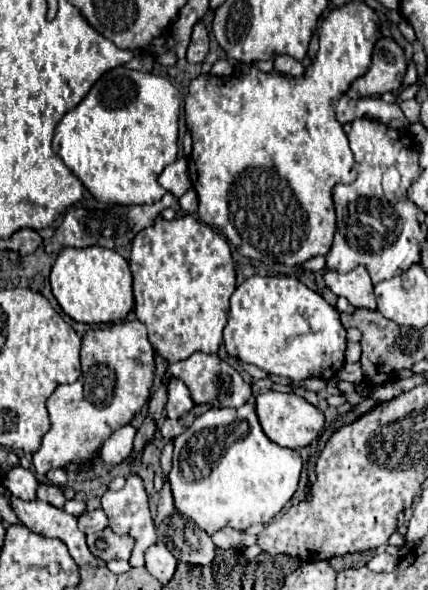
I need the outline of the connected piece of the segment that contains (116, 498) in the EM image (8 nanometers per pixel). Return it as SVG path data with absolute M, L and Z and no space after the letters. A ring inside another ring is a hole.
M129 475L123 489L119 489L119 491L105 491L105 495L101 497L101 505L103 505L103 511L109 517L109 527L117 535L131 535L131 537L135 537L135 545L129 559L131 567L144 566L145 549L149 549L157 541L157 533L155 533L155 525L153 525L153 519L151 519L151 513L149 513L147 493L143 489L141 477L139 475Z

